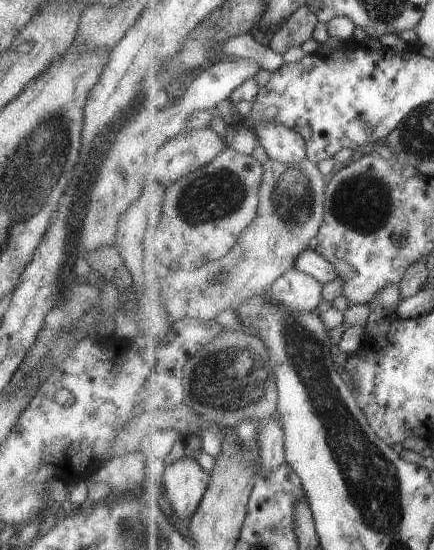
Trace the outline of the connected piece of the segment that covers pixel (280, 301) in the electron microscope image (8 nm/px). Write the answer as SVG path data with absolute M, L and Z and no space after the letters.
M293 267L283 273L271 288L269 303L293 311L315 311L323 299L323 281Z

